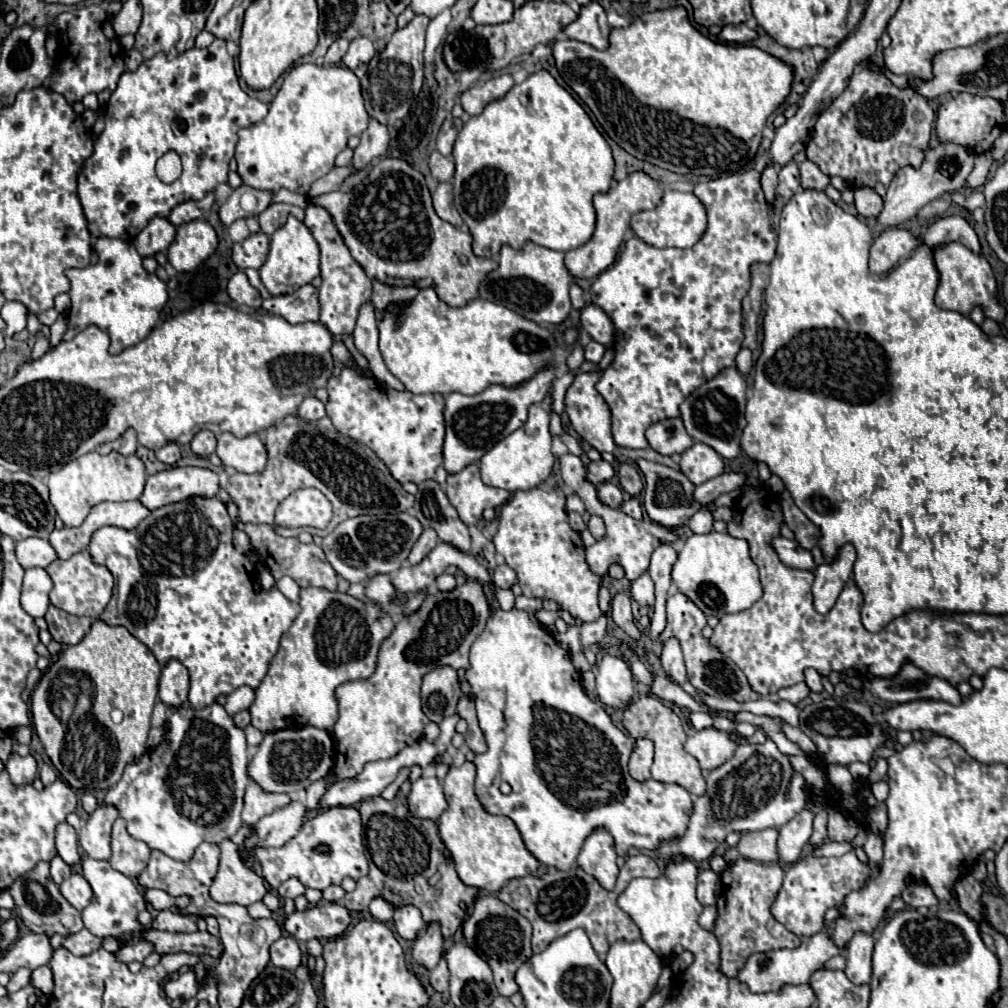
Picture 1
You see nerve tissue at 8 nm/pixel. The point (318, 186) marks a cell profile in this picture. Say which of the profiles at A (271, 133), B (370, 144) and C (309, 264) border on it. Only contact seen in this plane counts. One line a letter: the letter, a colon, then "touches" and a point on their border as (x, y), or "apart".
A: touches (316, 180)
B: touches (355, 167)
C: apart

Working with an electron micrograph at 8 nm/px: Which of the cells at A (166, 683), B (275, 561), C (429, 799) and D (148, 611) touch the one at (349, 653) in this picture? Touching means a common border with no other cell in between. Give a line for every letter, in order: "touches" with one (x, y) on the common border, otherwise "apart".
A: apart
B: touches (320, 587)
C: apart
D: touches (278, 645)

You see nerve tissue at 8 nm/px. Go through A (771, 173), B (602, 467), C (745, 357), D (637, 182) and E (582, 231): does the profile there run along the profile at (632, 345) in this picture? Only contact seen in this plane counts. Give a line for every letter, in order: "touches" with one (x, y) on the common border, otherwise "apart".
A: touches (763, 192)
B: apart
C: touches (735, 357)
D: touches (614, 260)
E: apart

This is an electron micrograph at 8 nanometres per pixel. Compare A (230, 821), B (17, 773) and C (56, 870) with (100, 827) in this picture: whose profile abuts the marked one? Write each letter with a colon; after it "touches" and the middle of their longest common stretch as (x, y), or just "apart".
A: touches (113, 806)
B: apart
C: apart

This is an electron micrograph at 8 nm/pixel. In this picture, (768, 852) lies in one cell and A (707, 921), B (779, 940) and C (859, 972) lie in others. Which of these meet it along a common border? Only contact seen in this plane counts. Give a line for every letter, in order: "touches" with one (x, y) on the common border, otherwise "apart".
A: apart
B: touches (752, 860)
C: apart

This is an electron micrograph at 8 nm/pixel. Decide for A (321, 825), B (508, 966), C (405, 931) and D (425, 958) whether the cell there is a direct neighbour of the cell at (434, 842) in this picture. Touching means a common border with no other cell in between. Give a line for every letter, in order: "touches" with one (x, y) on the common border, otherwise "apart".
A: touches (364, 844)
B: touches (468, 914)
C: touches (417, 908)
D: touches (440, 929)

